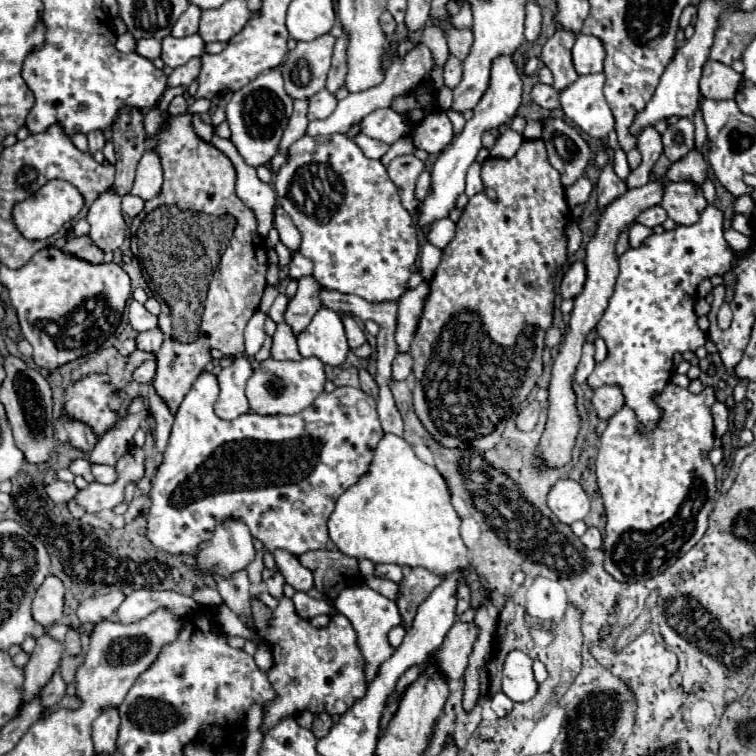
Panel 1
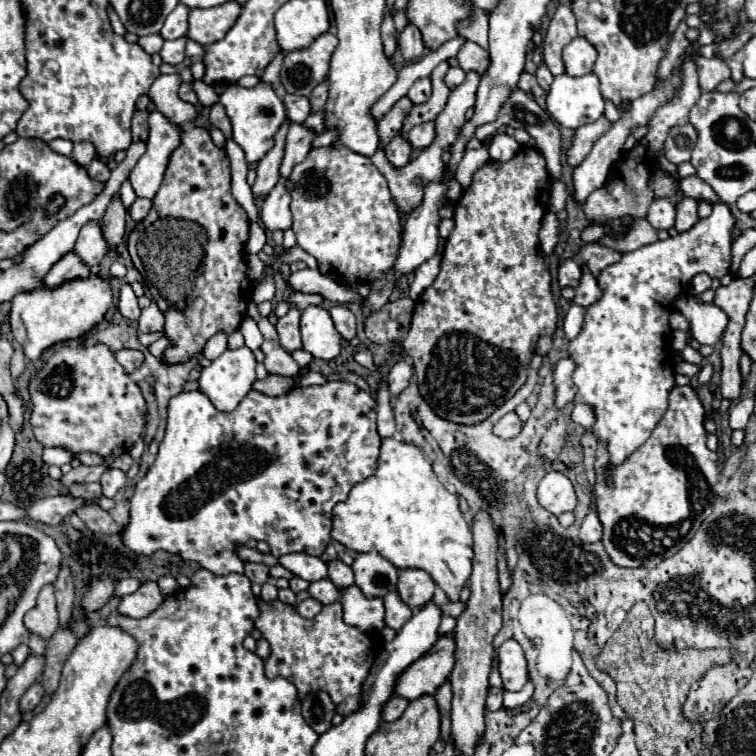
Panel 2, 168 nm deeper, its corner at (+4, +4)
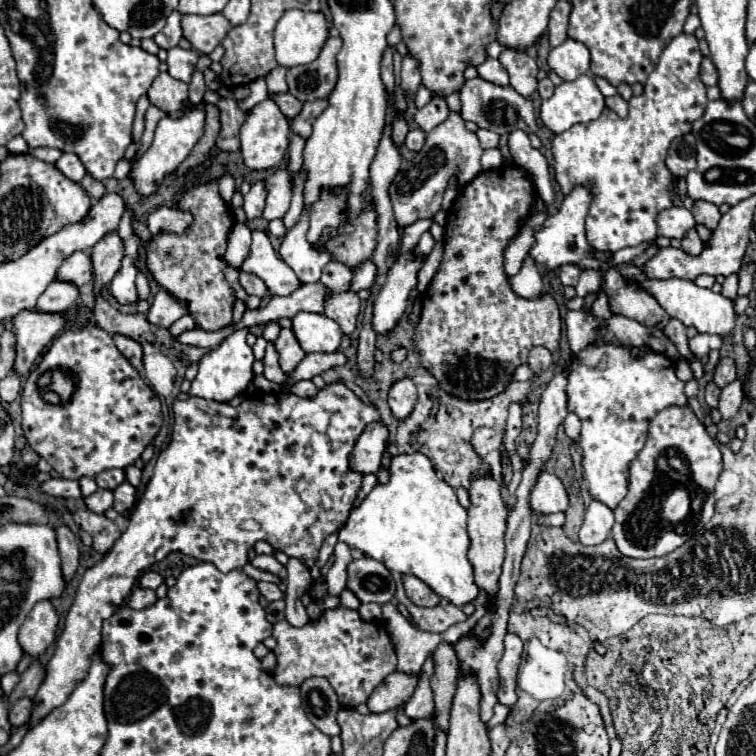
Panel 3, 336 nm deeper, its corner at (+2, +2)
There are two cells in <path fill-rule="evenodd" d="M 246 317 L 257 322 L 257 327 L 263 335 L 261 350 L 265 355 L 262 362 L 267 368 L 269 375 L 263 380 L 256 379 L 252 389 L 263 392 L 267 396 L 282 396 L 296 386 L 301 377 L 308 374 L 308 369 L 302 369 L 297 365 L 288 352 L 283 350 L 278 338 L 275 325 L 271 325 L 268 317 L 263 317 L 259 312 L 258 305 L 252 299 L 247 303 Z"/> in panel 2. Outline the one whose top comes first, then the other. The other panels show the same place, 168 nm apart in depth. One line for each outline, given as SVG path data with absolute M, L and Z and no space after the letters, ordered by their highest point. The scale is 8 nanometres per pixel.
M252 299L247 303L246 317L249 317L257 322L257 327L263 335L261 350L265 355L262 362L267 368L269 374L275 374L283 377L298 377L302 368L297 365L288 352L283 350L278 338L275 325L271 325L268 317L263 317L259 312L258 305Z
M302 369L298 377L283 377L269 374L264 380L256 379L252 389L263 392L267 396L282 396L296 386L298 378L301 379L306 374L308 374L308 369Z

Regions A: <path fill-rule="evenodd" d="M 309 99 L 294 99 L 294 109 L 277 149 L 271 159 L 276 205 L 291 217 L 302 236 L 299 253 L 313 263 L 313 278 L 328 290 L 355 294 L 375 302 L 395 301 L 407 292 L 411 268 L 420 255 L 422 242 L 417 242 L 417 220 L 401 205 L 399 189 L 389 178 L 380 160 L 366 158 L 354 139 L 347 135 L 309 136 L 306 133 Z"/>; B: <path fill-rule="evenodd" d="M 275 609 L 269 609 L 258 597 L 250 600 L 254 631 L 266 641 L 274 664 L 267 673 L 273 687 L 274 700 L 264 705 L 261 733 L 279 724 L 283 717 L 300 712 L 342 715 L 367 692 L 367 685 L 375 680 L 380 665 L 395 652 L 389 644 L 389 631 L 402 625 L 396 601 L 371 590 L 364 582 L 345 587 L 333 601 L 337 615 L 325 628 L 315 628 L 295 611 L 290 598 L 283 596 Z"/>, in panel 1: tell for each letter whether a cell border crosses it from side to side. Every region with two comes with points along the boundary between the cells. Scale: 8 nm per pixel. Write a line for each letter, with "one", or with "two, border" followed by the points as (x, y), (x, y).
A: two, border (306, 133), (301, 135), (289, 147), (285, 155), (285, 161), (274, 173)
B: two, border (337, 614), (342, 614), (354, 630), (358, 650), (363, 659), (364, 681), (367, 684)

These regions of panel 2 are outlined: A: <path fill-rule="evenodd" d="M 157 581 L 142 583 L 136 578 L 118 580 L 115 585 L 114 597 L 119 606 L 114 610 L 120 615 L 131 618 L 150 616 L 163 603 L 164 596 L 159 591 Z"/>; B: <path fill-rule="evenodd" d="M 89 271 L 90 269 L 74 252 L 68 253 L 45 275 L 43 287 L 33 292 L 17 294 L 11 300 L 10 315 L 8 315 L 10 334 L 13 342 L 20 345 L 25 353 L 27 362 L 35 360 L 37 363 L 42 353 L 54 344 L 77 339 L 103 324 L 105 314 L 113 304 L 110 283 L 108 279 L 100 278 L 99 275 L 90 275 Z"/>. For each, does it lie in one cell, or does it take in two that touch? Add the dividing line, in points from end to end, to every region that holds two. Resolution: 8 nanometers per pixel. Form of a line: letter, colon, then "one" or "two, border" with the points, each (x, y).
A: two, border (142, 583), (134, 591), (123, 595), (117, 600)
B: two, border (90, 276), (82, 279), (67, 280), (53, 288), (43, 287)

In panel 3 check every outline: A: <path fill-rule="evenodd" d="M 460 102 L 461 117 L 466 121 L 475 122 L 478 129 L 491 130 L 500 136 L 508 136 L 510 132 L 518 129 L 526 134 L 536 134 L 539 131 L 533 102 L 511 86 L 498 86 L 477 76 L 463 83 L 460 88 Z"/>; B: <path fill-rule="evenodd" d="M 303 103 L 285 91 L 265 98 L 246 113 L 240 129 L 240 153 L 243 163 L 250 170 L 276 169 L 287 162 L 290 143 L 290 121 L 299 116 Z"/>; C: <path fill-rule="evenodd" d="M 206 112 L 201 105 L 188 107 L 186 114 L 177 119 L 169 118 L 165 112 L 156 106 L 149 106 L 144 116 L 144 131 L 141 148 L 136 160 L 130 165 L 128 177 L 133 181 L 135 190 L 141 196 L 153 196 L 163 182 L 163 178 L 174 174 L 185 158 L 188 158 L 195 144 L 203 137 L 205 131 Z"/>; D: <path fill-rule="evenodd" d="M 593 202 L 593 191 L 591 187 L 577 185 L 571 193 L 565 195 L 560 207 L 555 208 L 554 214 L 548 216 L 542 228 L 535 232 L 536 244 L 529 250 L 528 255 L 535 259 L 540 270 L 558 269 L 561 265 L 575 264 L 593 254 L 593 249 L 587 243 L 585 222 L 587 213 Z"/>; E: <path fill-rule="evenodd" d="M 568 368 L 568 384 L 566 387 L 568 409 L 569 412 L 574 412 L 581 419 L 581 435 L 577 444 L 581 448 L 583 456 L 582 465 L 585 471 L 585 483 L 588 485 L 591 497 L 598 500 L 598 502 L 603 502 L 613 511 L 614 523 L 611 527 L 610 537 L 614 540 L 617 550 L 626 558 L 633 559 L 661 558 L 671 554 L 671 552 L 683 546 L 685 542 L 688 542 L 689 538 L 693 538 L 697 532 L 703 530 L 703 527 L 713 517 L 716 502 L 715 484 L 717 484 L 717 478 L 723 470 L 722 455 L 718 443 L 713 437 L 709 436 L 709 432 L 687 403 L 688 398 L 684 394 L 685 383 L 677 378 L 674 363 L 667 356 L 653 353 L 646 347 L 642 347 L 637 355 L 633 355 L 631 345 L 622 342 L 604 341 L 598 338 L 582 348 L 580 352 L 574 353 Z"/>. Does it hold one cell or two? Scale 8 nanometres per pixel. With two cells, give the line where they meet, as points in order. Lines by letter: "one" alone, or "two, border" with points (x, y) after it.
A: one
B: two, border (272, 97), (271, 99), (278, 109), (289, 121)
C: two, border (166, 116), (156, 124), (150, 144), (137, 157)
D: one
E: two, border (687, 404), (668, 405), (651, 419), (645, 443), (630, 462), (627, 491), (612, 509)

